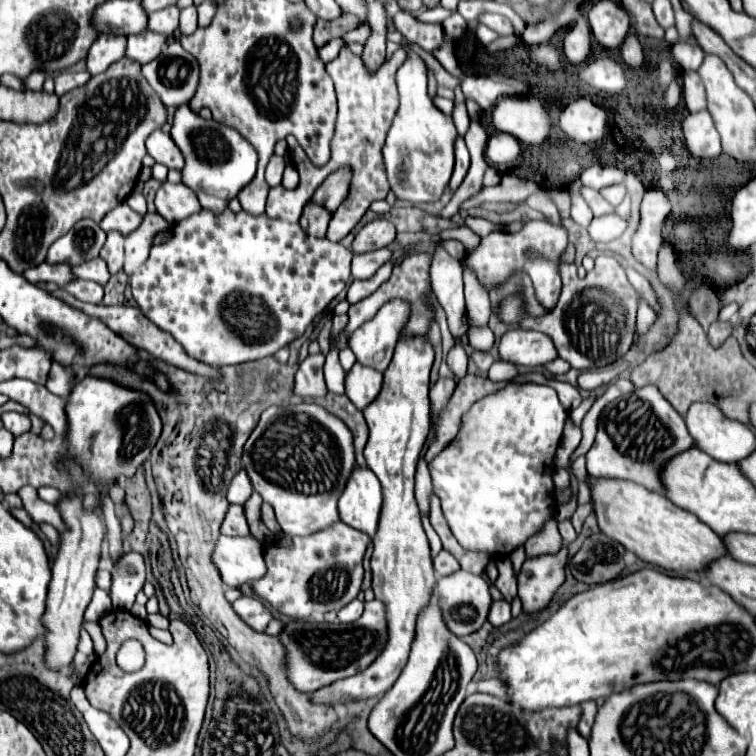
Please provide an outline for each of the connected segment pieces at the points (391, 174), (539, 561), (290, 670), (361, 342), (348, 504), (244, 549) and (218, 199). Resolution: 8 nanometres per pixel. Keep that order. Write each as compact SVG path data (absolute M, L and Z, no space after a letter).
M410 43L404 45L404 51L408 57L396 73L400 107L384 145L386 173L390 189L396 193L398 199L406 199L410 203L434 203L444 195L444 189L452 175L456 127L452 123L452 117L444 115L432 105L424 61L410 47Z
M562 547L554 555L526 559L518 574L518 592L524 609L538 611L552 599L552 593L564 583L564 565L568 553Z
M376 599L366 603L362 617L350 625L292 619L284 623L278 639L286 651L284 653L286 679L292 683L296 691L312 693L324 685L330 685L332 681L356 675L380 655L386 639L384 607Z
M390 301L388 305L382 305L380 313L376 313L372 321L356 329L350 349L360 365L376 371L384 371L388 367L400 337L400 325L404 325L404 317L408 317L408 305L402 301Z
M356 467L352 477L348 479L342 497L338 499L340 519L346 525L366 533L368 537L374 537L380 521L380 509L382 509L380 481L370 469Z
M220 535L210 561L220 573L220 579L228 587L236 587L248 583L266 573L266 565L262 559L262 545L256 537L226 537Z
M188 103L176 109L170 135L186 161L182 169L182 183L196 193L200 205L206 209L224 209L228 201L236 197L238 191L244 189L256 175L258 153L248 143L248 139L244 139L236 129L224 123L202 119L188 107Z

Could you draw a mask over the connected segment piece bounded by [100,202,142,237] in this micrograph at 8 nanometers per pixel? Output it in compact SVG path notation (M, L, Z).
M124 202L108 212L108 215L102 219L100 227L102 227L106 233L108 233L108 231L118 231L118 233L122 233L122 235L126 237L126 235L130 235L140 223L142 223L142 215L133 211L126 202Z

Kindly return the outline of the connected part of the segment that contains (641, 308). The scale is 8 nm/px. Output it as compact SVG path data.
M638 293L638 297L638 333L644 335L644 333L652 327L654 319L656 319L656 313L654 313L654 309L652 309L644 299L642 299L640 293Z

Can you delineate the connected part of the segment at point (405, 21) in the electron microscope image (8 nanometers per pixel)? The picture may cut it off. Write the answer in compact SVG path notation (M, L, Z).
M398 13L394 17L396 29L406 37L410 43L418 43L426 51L436 51L444 45L444 27L442 23L420 23L408 13Z

